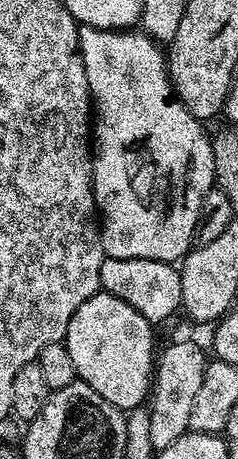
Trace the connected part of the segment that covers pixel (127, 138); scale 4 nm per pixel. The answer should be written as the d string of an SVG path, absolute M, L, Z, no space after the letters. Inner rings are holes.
M85 26L78 29L80 54L84 62L84 74L88 78L90 103L92 105L92 155L94 158L94 207L100 217L102 234L102 251L112 258L152 258L153 260L169 260L178 262L185 257L195 243L194 231L200 218L200 202L204 202L204 194L215 187L214 155L210 145L211 137L206 136L203 121L197 120L174 95L170 85L170 75L166 72L166 58L160 44L152 36L142 30L119 30L109 32L99 28Z

